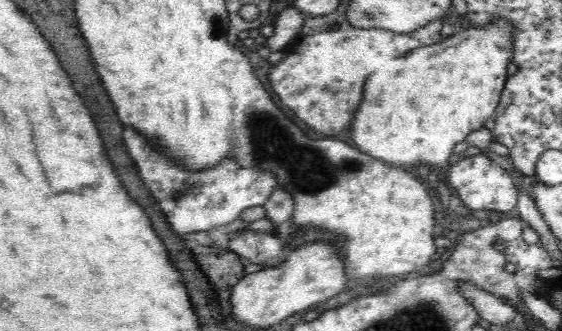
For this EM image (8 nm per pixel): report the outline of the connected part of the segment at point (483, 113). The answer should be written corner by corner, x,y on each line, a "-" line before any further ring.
495,19
491,25
460,26
455,35
439,43
393,58
365,83
365,99
348,129
353,131
351,145
391,166
403,168
423,162
439,170
447,167
455,145
465,141
473,130
491,123
508,79
507,69
513,53
514,26
507,19

